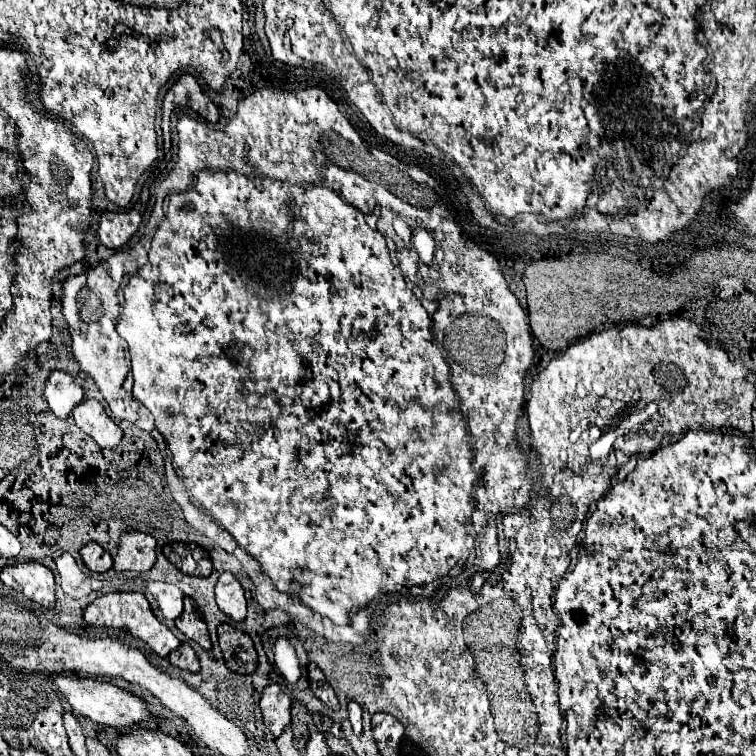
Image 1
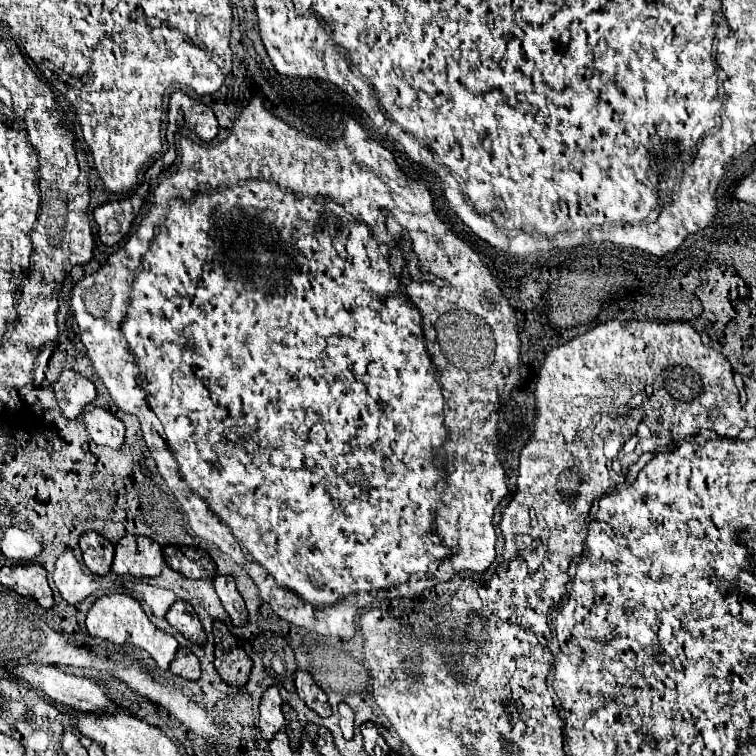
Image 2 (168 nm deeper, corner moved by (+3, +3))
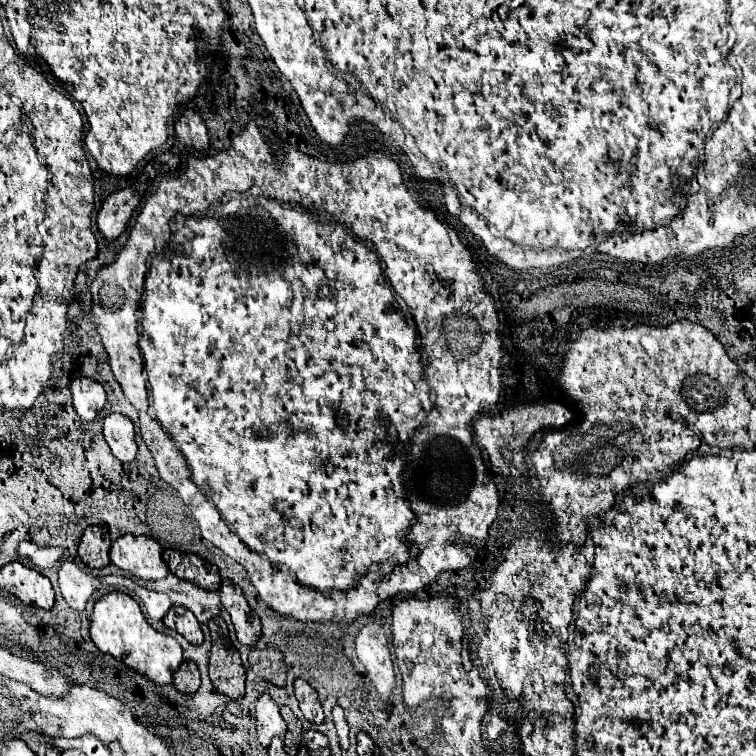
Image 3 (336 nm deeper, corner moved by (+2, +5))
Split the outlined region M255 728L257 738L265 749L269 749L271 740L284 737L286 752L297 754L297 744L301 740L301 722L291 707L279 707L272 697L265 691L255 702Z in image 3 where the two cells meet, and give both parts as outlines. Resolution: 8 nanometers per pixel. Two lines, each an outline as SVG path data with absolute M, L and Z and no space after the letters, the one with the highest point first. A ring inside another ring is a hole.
M265 691L255 702L255 728L257 738L265 749L269 749L271 740L284 737L287 732L285 719L281 716L280 707Z
M280 707L280 713L287 726L287 732L284 735L284 749L286 752L297 754L297 744L301 740L301 722L297 720L297 716L291 711L291 707Z

